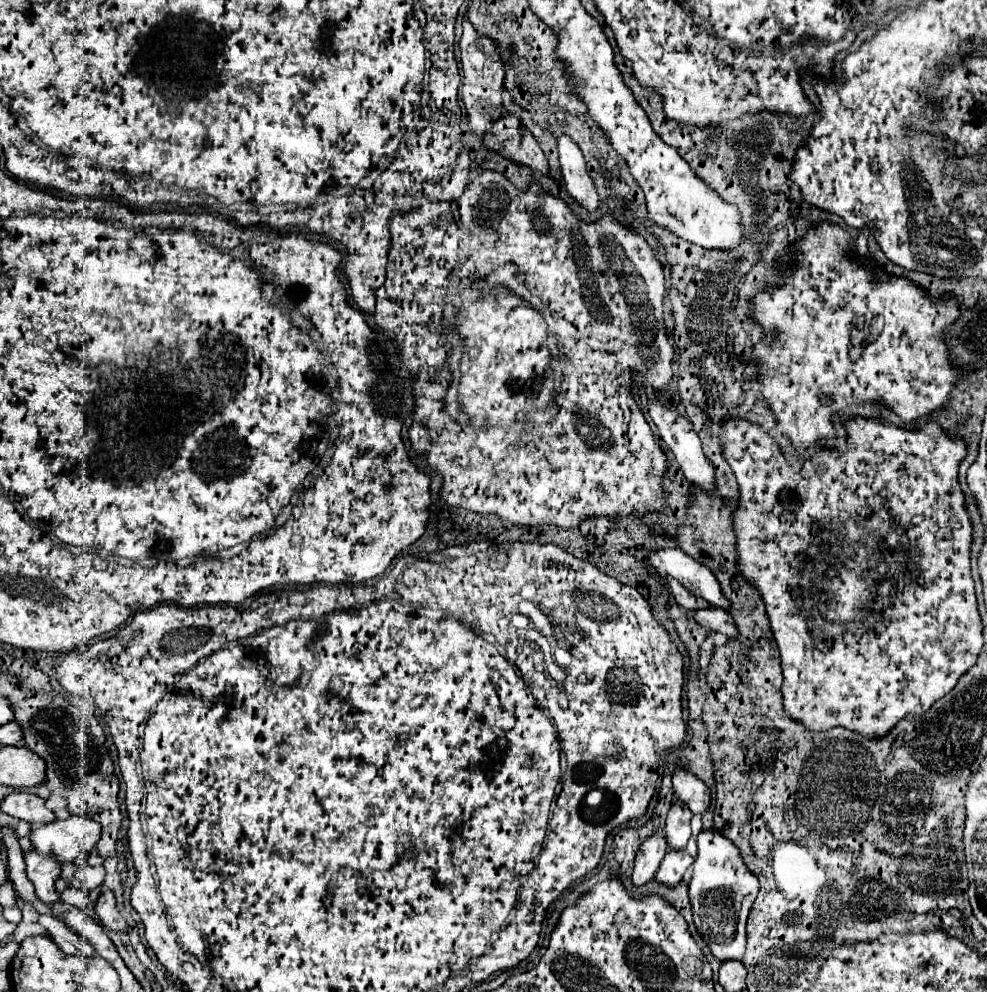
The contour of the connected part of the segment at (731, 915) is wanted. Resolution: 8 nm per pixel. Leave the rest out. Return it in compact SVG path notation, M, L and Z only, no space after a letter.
M703 829L697 835L699 853L693 863L693 877L689 883L689 899L693 907L693 921L719 961L743 959L745 953L745 923L749 909L759 893L759 881L741 859L739 849L719 831Z

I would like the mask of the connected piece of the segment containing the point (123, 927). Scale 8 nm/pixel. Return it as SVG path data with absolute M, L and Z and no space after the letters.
M111 889L103 891L95 903L95 913L99 917L99 921L103 923L105 929L111 931L127 931L127 921L125 917L119 913L117 905L115 905L115 895Z

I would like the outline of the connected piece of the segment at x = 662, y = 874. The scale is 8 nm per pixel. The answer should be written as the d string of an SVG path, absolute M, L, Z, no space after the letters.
M687 849L681 851L667 851L665 859L661 861L661 867L657 871L657 881L665 883L665 885L677 885L683 879L683 873L689 869L689 865L693 863L693 857L687 853Z

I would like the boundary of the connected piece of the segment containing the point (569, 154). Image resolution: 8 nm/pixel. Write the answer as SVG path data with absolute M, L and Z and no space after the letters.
M561 135L557 145L559 145L561 173L563 173L567 193L573 197L575 203L583 205L589 211L595 211L597 205L599 205L597 189L595 189L593 179L589 177L589 171L585 167L585 159L583 159L581 149L567 135Z

